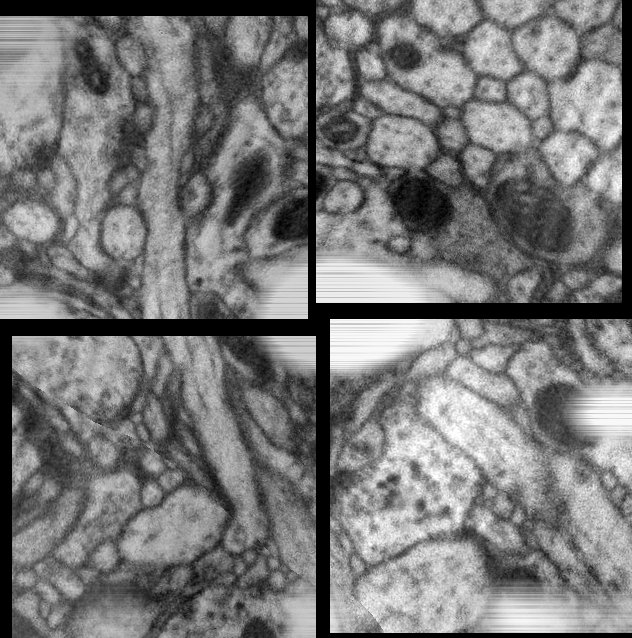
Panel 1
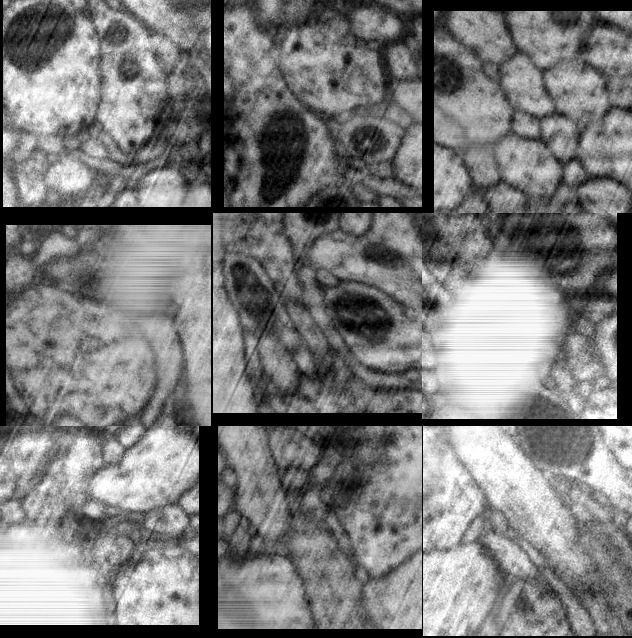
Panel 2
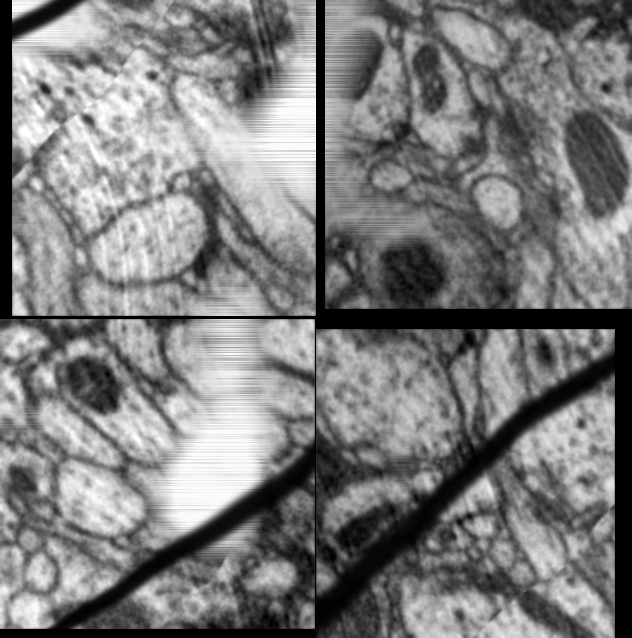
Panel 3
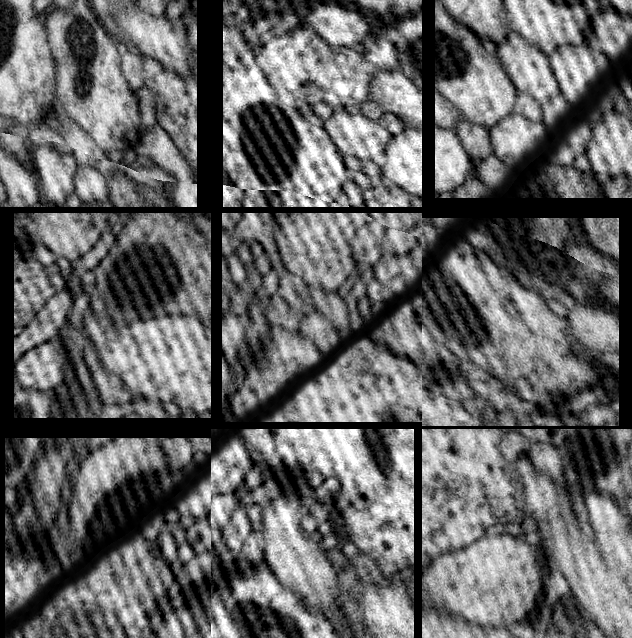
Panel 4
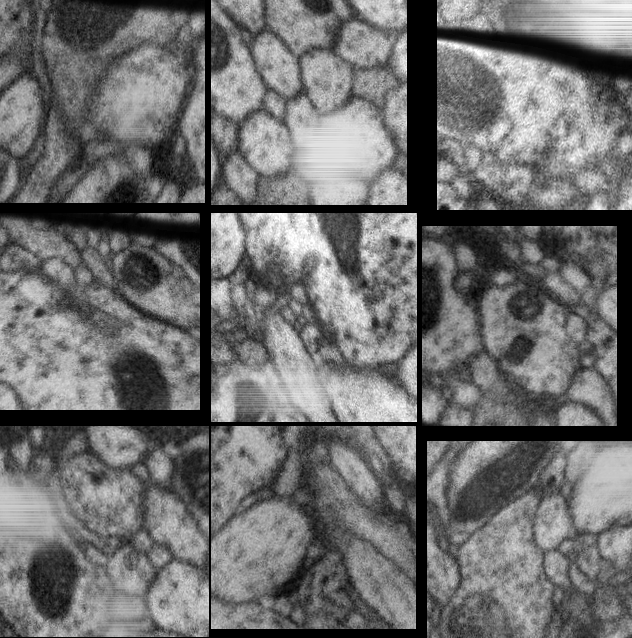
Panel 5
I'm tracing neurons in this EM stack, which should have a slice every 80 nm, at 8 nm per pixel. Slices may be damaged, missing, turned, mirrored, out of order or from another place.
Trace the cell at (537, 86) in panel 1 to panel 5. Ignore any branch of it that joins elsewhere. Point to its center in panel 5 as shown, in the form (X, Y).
(300, 116)

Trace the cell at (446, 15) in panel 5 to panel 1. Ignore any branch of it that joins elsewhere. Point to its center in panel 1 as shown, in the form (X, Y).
(446, 169)

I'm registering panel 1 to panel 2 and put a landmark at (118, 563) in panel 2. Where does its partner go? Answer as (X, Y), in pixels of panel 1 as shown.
(168, 614)

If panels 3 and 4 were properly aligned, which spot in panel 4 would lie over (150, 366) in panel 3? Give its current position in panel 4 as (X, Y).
(496, 32)

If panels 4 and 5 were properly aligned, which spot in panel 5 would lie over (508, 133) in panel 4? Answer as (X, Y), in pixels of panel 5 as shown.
(258, 137)

